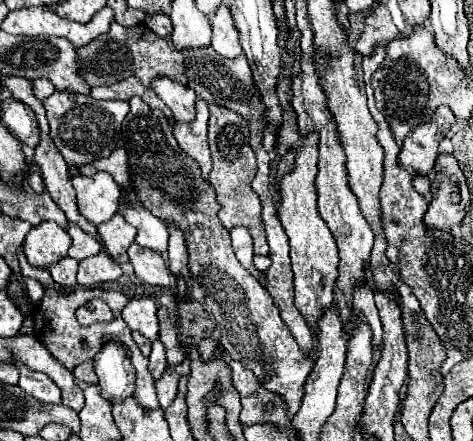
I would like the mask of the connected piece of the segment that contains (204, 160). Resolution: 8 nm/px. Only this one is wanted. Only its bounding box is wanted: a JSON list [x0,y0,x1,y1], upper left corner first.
[172,99,212,179]

